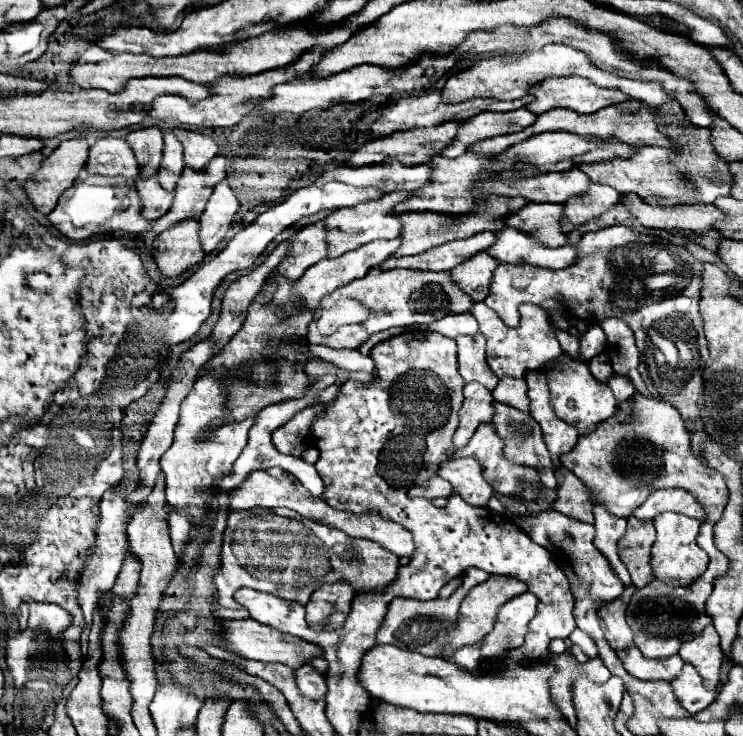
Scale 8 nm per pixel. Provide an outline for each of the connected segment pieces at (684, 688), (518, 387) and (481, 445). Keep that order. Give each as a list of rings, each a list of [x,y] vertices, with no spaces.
[[[685,663],[681,673],[671,681],[673,693],[679,699],[679,705],[687,709],[689,713],[697,713],[705,707],[709,707],[715,701],[717,691],[709,691],[703,685],[703,679],[695,671],[693,665]]]
[[[511,377],[501,379],[499,385],[493,391],[493,397],[499,399],[501,403],[511,403],[513,407],[529,411],[529,407],[527,407],[527,383],[525,383],[525,379],[511,379]]]
[[[491,423],[479,425],[475,435],[469,439],[467,447],[459,449],[457,457],[473,457],[483,467],[483,477],[489,481],[489,485],[495,489],[495,493],[501,495],[513,495],[519,489],[519,479],[535,479],[539,481],[535,469],[523,467],[517,463],[511,463],[503,455],[503,441],[499,435],[495,435]]]

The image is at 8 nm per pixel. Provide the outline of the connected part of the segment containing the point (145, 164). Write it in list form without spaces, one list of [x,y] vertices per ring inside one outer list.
[[[159,127],[137,129],[127,135],[127,143],[139,161],[139,169],[141,169],[139,177],[157,175],[161,163],[161,149],[163,149],[163,131]]]

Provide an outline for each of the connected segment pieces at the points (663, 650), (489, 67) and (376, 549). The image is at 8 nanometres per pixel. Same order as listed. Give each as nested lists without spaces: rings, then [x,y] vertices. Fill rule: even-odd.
[[[703,523],[697,535],[697,545],[709,555],[709,565],[705,573],[689,585],[669,587],[659,579],[653,579],[649,585],[635,591],[627,607],[627,623],[635,633],[635,645],[645,657],[671,657],[679,651],[681,643],[699,635],[709,623],[711,617],[705,611],[705,603],[713,591],[713,581],[727,571],[727,557],[713,545],[713,523]]]
[[[551,43],[551,45],[545,45],[539,51],[527,51],[519,59],[511,59],[509,55],[493,55],[493,57],[477,61],[471,71],[457,73],[445,83],[442,90],[442,102],[454,104],[473,99],[473,97],[491,97],[491,99],[503,99],[503,101],[521,99],[521,97],[527,95],[529,87],[533,87],[535,83],[539,83],[543,79],[567,77],[567,75],[559,75],[559,73],[573,73],[573,75],[585,77],[591,83],[595,83],[597,87],[609,87],[609,89],[623,91],[625,95],[631,95],[633,99],[641,99],[649,105],[663,105],[663,101],[671,99],[671,95],[667,95],[663,91],[663,87],[655,81],[643,83],[643,81],[631,81],[631,79],[625,79],[625,77],[617,77],[615,73],[607,73],[607,71],[597,69],[591,63],[591,59],[587,59],[587,55],[583,55],[583,51],[567,47],[567,45]]]
[[[285,507],[273,511],[231,511],[221,551],[221,569],[215,575],[219,603],[229,609],[242,609],[233,597],[241,587],[265,591],[281,599],[305,605],[309,595],[323,583],[347,581],[355,593],[383,591],[397,577],[399,557],[375,541],[355,539],[339,529],[301,517]],[[295,535],[295,555],[279,555],[279,537]]]

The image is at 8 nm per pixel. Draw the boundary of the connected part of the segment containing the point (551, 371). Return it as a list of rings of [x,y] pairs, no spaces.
[[[591,325],[583,333],[583,337],[581,337],[579,343],[581,343],[581,349],[579,349],[579,357],[577,359],[561,353],[557,359],[553,359],[551,363],[545,365],[543,373],[547,377],[547,387],[549,387],[549,397],[551,397],[549,401],[551,401],[551,407],[553,407],[555,415],[559,419],[567,421],[569,425],[573,425],[579,431],[579,435],[587,435],[587,433],[595,431],[595,427],[601,421],[609,419],[615,413],[617,403],[615,403],[615,397],[611,395],[611,389],[607,387],[607,383],[597,381],[591,375],[589,367],[587,367],[587,363],[595,355],[599,355],[601,351],[605,351],[607,343],[605,343],[603,329],[599,325]]]

